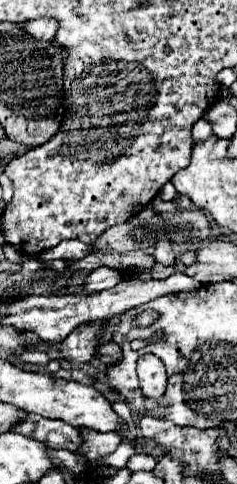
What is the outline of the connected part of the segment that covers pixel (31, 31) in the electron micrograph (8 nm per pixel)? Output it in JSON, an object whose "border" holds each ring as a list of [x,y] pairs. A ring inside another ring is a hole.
{"border":[[[37,18],[37,20],[25,22],[23,30],[27,30],[29,36],[39,38],[41,42],[51,42],[57,30],[57,22],[53,18]]]}

